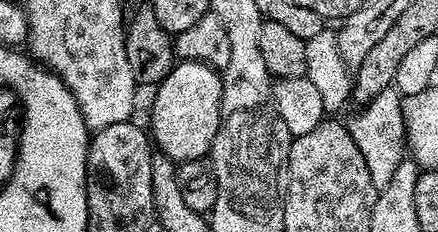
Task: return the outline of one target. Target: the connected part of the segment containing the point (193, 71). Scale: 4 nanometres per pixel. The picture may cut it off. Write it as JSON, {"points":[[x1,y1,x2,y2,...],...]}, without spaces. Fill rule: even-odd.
{"points":[[184,60,176,63,154,92,149,127,154,147,176,162,204,159,210,153,211,143,219,129,222,75,208,64]]}

